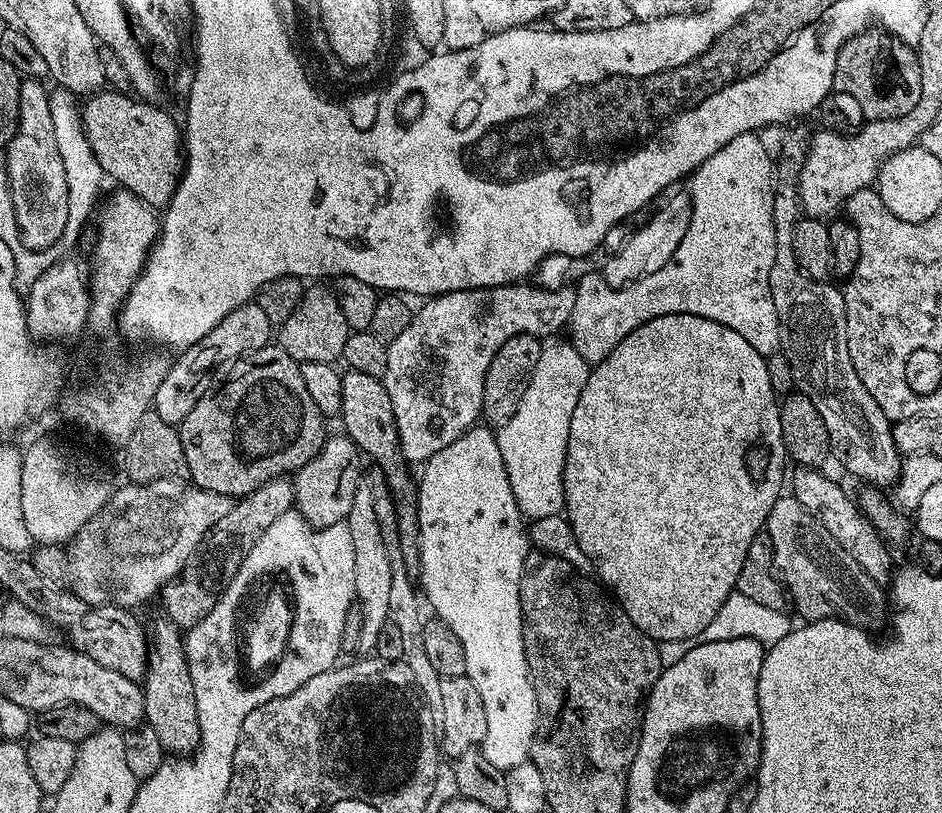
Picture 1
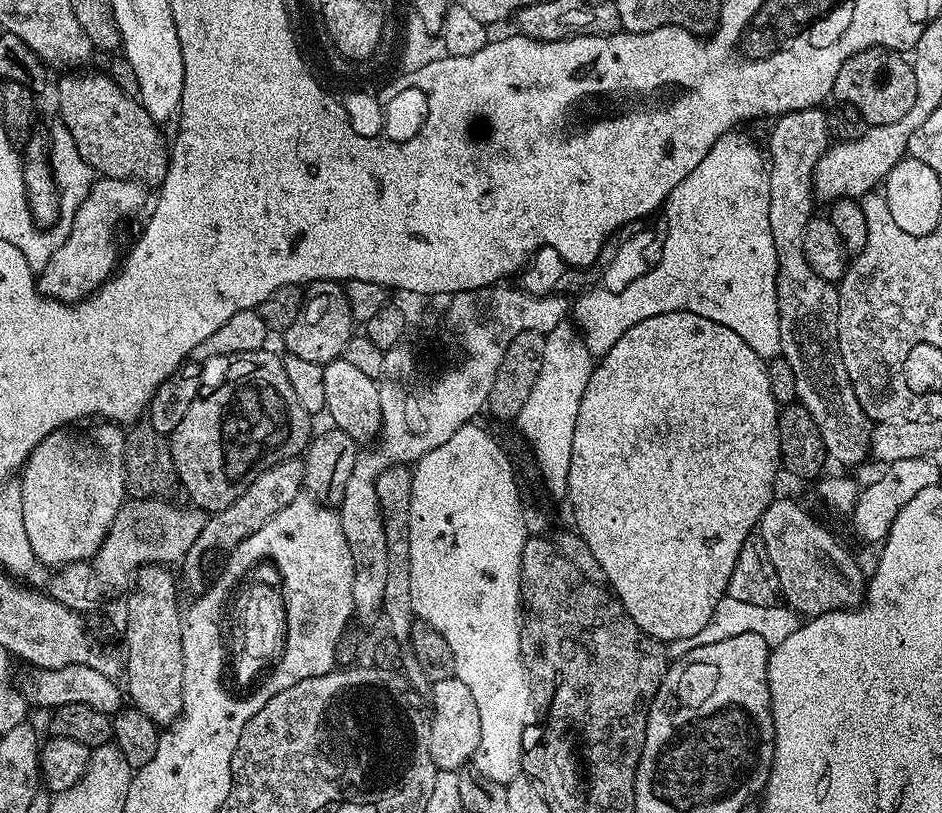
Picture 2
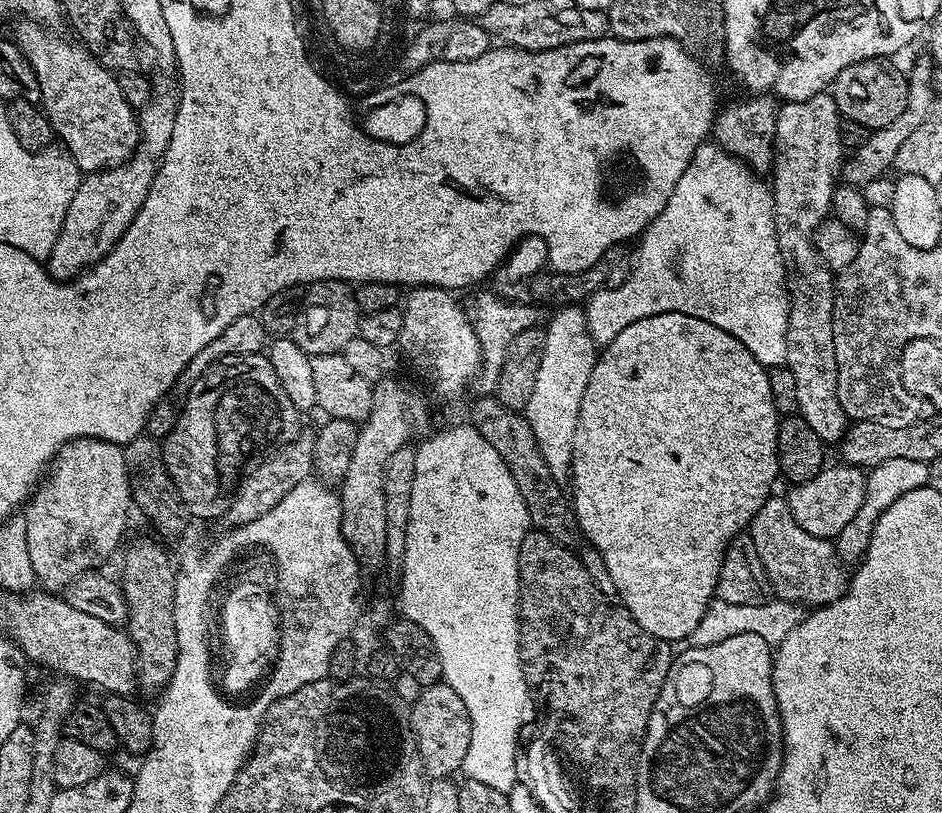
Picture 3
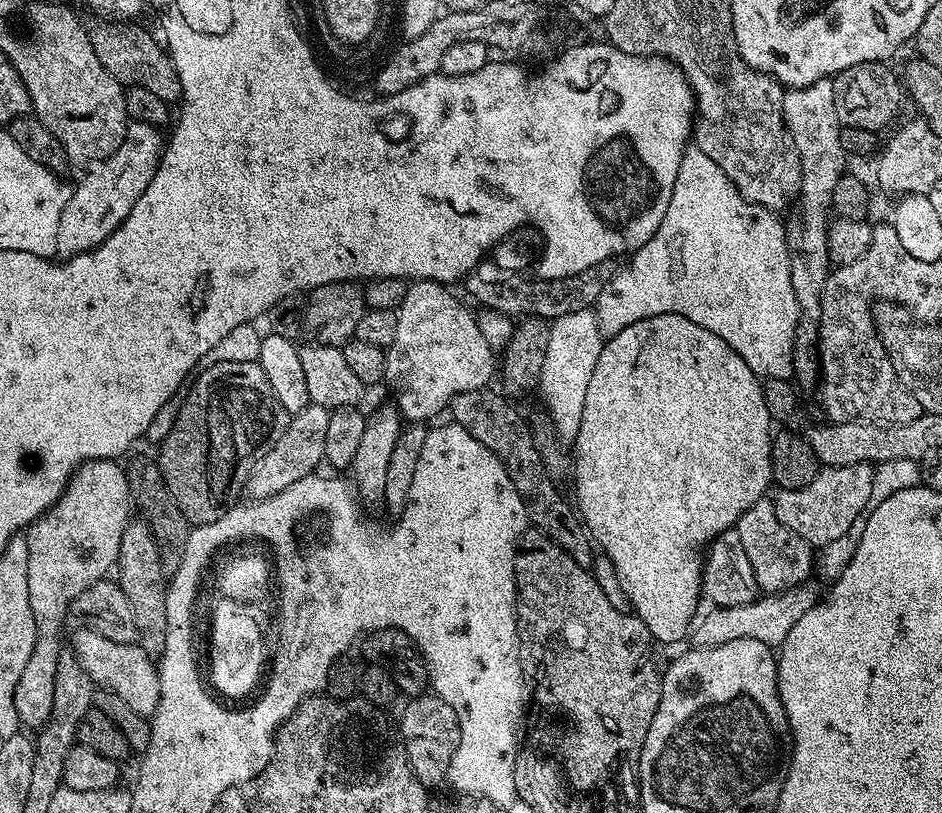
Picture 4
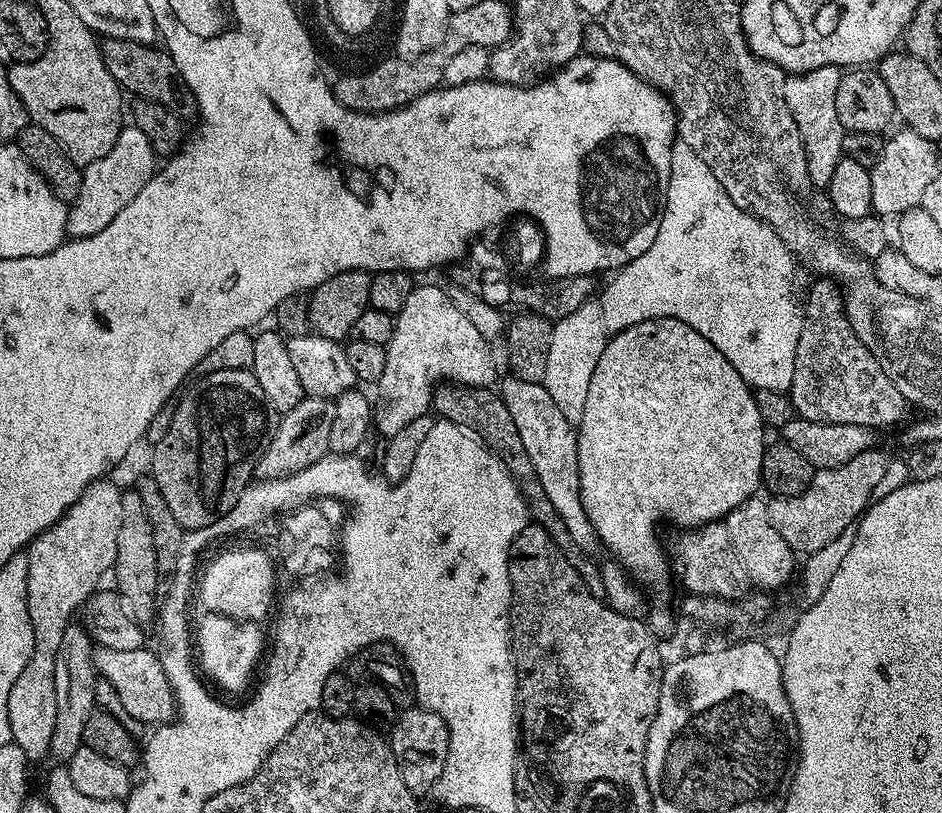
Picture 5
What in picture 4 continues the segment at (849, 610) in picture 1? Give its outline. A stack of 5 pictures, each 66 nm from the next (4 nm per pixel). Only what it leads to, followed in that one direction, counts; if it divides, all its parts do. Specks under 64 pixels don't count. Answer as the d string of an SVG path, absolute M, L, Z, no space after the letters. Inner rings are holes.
M765 498L754 502L742 518L738 518L734 529L742 542L742 550L746 550L746 558L750 558L750 566L754 566L754 576L761 593L789 592L791 588L799 588L809 579L814 568L814 548L798 534L794 534L778 518L776 505Z

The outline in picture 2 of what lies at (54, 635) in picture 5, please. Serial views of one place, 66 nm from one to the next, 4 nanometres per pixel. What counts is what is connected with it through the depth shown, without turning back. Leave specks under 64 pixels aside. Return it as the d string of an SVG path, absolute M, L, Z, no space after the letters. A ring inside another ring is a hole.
M111 422L97 423L97 428L92 428L89 432L72 432L76 430L61 430L51 432L30 454L30 458L25 462L22 471L19 473L20 489L18 495L22 506L22 522L26 522L26 538L30 538L30 550L34 550L37 561L41 565L54 564L53 566L63 566L78 563L80 561L91 561L96 555L96 551L102 546L118 510L124 505L126 499L126 470L124 469L124 437L125 433L117 425Z

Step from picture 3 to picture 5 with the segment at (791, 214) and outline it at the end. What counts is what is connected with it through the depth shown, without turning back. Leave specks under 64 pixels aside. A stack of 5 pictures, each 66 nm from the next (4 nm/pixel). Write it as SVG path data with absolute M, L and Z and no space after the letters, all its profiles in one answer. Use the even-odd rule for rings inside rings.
M835 64L818 66L809 72L798 72L789 75L784 82L786 106L794 114L794 122L798 122L798 134L806 150L806 162L810 170L810 179L817 189L827 189L830 178L834 174L834 166L844 156L842 138L845 131L842 122L838 122L838 86L841 69Z

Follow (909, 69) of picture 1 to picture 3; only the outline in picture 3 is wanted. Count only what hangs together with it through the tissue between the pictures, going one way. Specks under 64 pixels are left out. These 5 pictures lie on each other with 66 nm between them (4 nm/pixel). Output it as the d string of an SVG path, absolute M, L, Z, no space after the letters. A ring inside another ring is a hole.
M884 58L854 62L854 66L846 66L842 74L838 74L830 85L830 94L845 120L862 122L870 130L890 126L902 110L908 105L908 77Z

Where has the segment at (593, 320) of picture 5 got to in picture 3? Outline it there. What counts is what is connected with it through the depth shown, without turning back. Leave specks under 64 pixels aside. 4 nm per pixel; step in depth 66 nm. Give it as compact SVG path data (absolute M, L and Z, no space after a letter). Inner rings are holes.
M564 306L552 316L552 321L544 328L544 345L542 346L542 363L538 370L538 383L534 385L534 394L530 394L530 402L522 409L528 420L530 430L534 430L534 438L542 450L542 458L546 458L546 466L550 466L550 474L564 482L572 471L572 447L574 446L574 430L578 430L578 410L582 410L582 394L586 394L586 386L590 382L590 370L594 370L598 346L592 341L588 322L583 307Z

